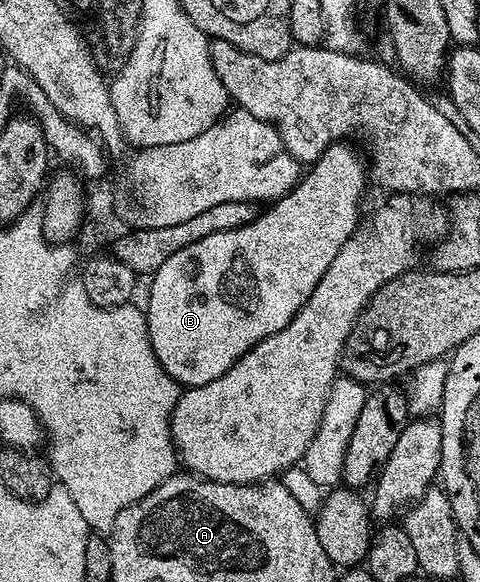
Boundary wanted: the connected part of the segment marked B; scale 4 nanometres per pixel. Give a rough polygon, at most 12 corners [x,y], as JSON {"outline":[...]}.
{"outline":[[333,143],[248,225],[154,271],[162,368],[208,385],[280,333],[359,226]]}

